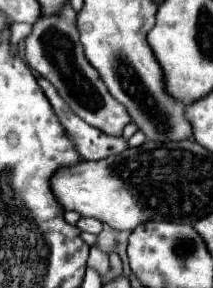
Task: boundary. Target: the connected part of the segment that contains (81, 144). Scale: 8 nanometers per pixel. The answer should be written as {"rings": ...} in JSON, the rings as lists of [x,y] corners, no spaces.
{"rings":[[[40,77],[38,85],[42,87],[44,95],[48,97],[54,113],[58,115],[58,121],[62,123],[66,135],[70,137],[70,141],[74,143],[74,147],[82,159],[98,161],[98,159],[104,159],[104,157],[110,157],[110,155],[116,155],[116,153],[122,153],[128,149],[128,141],[122,135],[118,135],[118,137],[104,135],[100,129],[78,119],[78,115],[74,115],[66,107],[66,103],[62,103],[62,97],[54,91],[54,87],[50,87],[50,83],[46,83],[46,79]]]}

